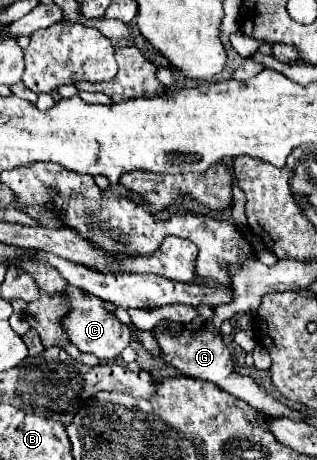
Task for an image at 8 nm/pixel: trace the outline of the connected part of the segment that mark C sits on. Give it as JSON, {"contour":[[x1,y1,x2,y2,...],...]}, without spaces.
{"contour":[[67,286,67,298,71,302,71,312,63,320,63,326,67,330,67,338,81,352,93,354,93,356,97,356,99,360,105,360,105,362,113,362,131,342,129,328,123,322,119,322,111,312,103,310,103,300,101,298,83,294,83,290,79,290,75,286]]}

